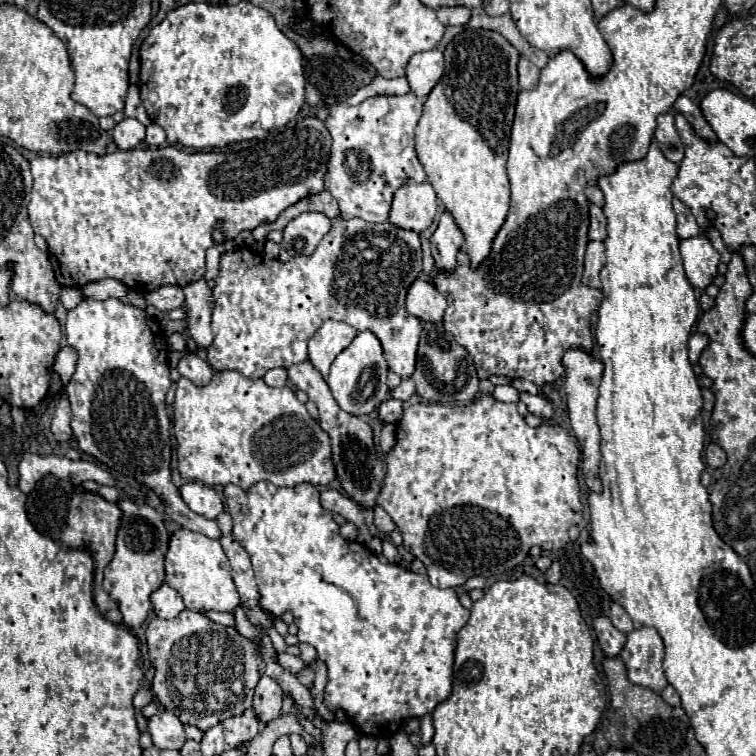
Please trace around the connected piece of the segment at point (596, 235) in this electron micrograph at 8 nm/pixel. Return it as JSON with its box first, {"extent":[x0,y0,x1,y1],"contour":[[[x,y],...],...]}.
{"extent":[589,204,607,240],"contour":[[[591,204],[591,226],[589,226],[589,240],[607,240],[607,218],[603,210],[595,204]]]}

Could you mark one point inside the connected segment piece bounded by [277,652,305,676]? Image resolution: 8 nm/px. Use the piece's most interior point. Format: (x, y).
(294, 664)

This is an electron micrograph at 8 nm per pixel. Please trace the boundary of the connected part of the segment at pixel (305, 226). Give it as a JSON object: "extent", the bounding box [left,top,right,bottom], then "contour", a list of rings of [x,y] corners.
{"extent":[283,212,331,256],"contour":[[[305,212],[293,218],[283,230],[283,246],[291,256],[311,254],[331,230],[331,220],[321,212]]]}

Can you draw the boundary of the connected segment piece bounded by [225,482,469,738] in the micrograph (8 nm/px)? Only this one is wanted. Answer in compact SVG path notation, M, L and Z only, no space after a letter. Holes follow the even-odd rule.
M257 482L249 490L227 484L225 502L229 514L233 516L233 536L251 556L261 594L261 606L273 616L281 616L285 610L291 610L299 628L299 640L315 646L317 656L327 664L329 680L325 686L325 702L331 706L331 710L343 708L363 734L389 738L397 726L385 724L401 724L409 718L431 714L441 702L449 698L455 634L469 618L469 610L459 604L457 592L453 588L435 588L429 584L425 574L403 570L397 564L383 564L359 542L343 540L331 512L319 504L319 490L311 484L301 484L301 488L279 488L271 482ZM319 570L399 570L399 574L365 574L365 582L373 582L375 586L387 584L387 598L383 598L383 592L375 592L373 598L379 600L375 602L381 604L379 610L373 608L369 618L359 618L357 606L353 610L353 596L339 586L325 582Z

